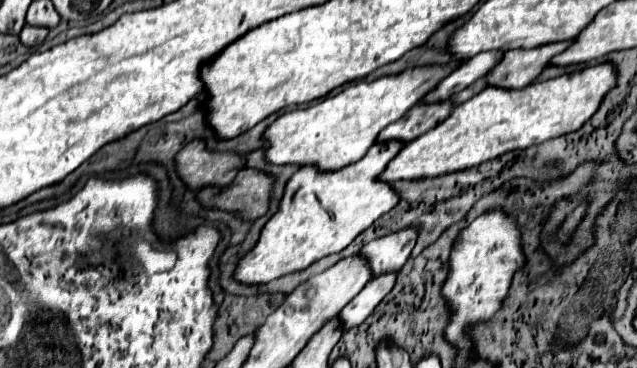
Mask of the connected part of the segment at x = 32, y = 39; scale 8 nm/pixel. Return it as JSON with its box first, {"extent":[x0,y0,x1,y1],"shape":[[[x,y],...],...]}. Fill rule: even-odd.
{"extent":[19,24,49,46],"shape":[[[27,24],[27,26],[21,30],[19,38],[21,38],[21,42],[23,42],[25,46],[37,46],[37,44],[41,44],[41,42],[45,40],[47,34],[49,34],[49,28],[29,26],[29,24]]]}

